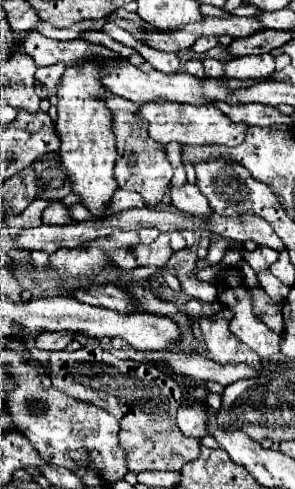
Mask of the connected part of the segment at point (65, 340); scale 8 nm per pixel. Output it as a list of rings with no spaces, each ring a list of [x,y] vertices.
[[[62,331],[62,333],[40,333],[36,335],[36,347],[38,349],[46,349],[46,351],[56,351],[56,349],[64,349],[70,341],[72,341],[74,333],[72,331]]]

